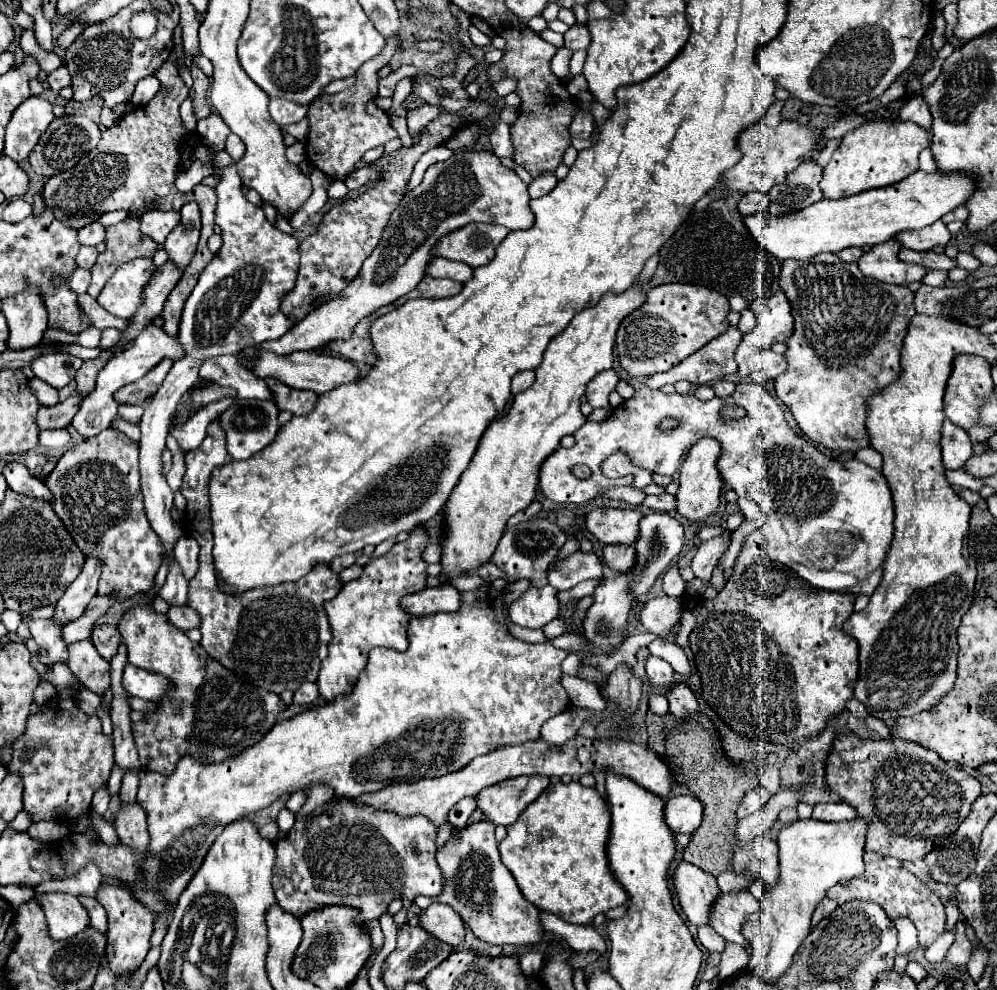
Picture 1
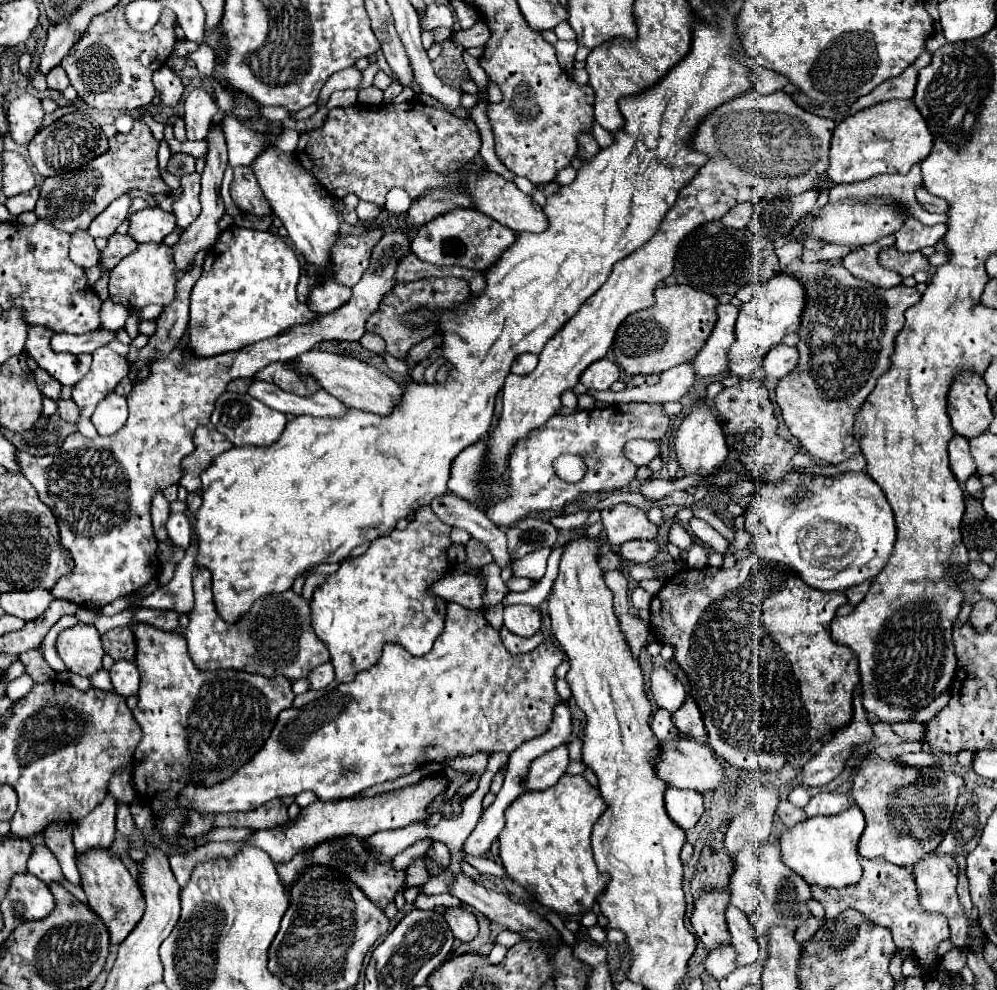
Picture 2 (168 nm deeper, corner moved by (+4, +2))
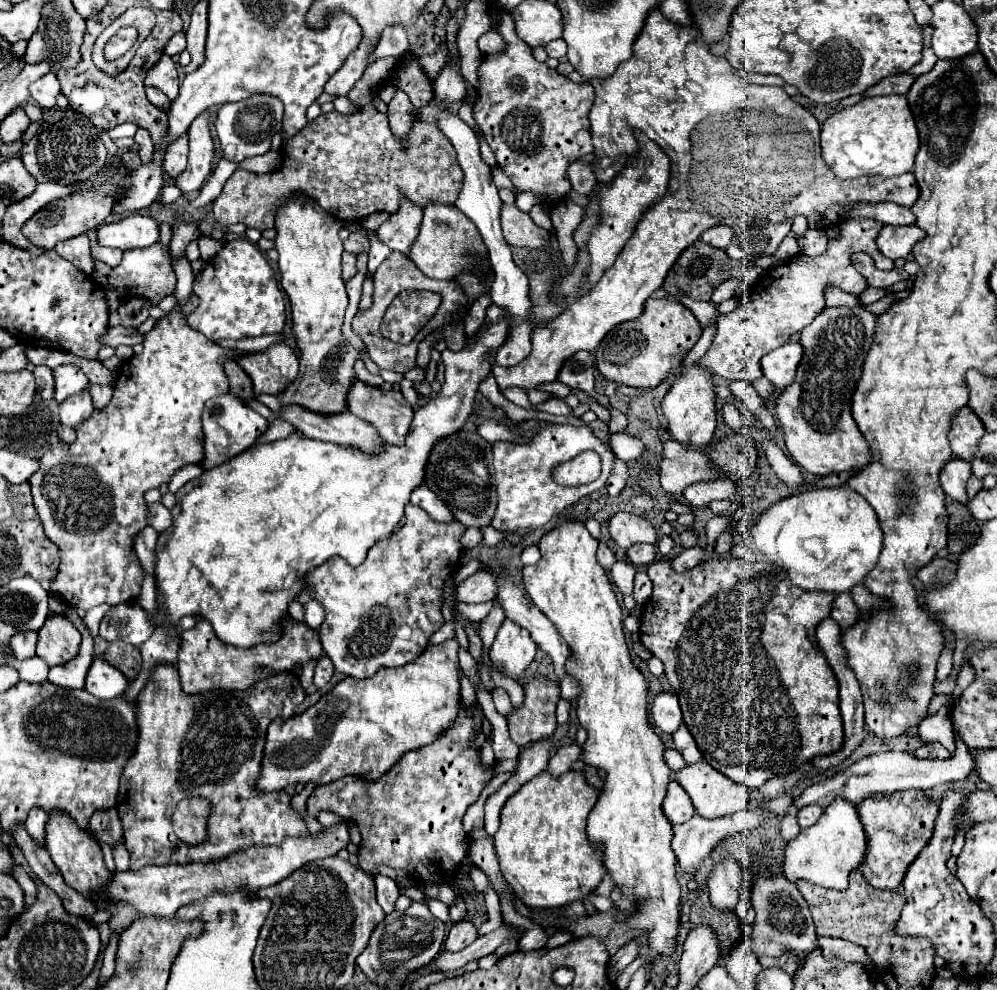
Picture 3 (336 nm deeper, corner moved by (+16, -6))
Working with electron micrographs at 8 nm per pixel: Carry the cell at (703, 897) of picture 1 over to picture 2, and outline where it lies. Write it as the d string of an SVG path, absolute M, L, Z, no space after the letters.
M728 889L708 891L708 895L700 895L694 899L694 911L690 923L698 939L706 945L706 949L714 949L716 945L730 943L730 935L724 919L724 909L728 901L730 901Z

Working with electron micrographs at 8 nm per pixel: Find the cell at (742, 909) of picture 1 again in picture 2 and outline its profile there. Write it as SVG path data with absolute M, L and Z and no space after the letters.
M734 905L726 907L726 923L728 933L732 935L732 947L736 949L736 967L752 965L760 959L760 949L756 943L756 931L744 911L740 911Z

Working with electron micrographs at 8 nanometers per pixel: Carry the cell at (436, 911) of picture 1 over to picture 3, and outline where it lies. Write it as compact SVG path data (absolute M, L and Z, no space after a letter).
M458 921L450 927L444 947L448 951L460 951L460 949L468 947L476 937L478 937L478 929L470 921Z

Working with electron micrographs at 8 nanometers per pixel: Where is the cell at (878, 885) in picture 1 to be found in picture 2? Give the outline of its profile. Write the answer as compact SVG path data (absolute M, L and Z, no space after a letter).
M864 859L864 873L856 885L848 885L842 889L826 889L826 887L812 885L810 889L812 889L812 897L824 907L826 917L836 917L846 907L856 907L876 925L888 927L894 935L894 943L898 949L912 949L920 965L924 969L930 967L926 969L926 973L930 973L936 963L934 949L938 947L940 941L950 937L950 927L944 915L942 917L932 915L920 907L914 875L906 867L898 867L884 859Z

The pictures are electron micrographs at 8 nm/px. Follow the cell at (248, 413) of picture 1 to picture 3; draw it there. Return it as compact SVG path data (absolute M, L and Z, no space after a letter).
M232 393L210 399L204 407L202 423L204 423L204 437L206 437L206 441L204 441L206 459L202 463L204 469L216 467L216 465L236 457L238 453L246 451L268 427L268 421L260 413L256 413L252 407L248 407L248 403L244 399L240 399L238 395L232 395Z

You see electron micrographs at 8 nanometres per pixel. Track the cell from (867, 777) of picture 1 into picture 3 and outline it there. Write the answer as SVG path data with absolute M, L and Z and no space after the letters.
M910 789L892 795L868 797L858 805L858 811L868 835L868 853L864 863L860 865L860 871L872 887L900 891L908 865L932 837L938 807L924 791Z

